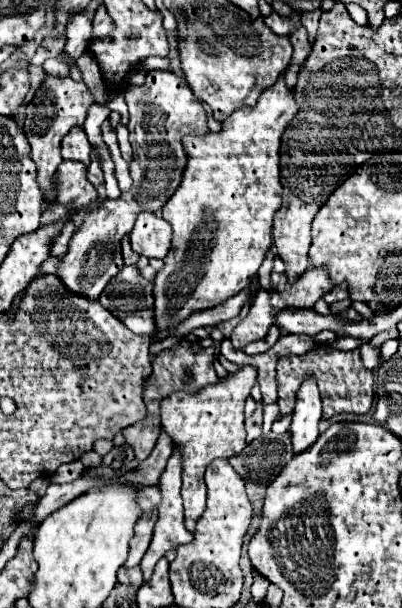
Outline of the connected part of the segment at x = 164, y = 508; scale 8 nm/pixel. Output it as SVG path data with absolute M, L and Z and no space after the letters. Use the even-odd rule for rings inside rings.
M174 447L170 459L168 459L168 465L160 477L160 489L162 489L162 503L158 507L158 523L154 527L154 537L152 537L152 543L140 563L140 569L144 573L144 581L150 579L152 571L154 571L154 565L158 563L160 557L164 557L164 553L168 549L176 549L178 545L182 543L190 543L192 539L192 533L186 529L184 525L184 509L182 509L182 497L180 497L180 487L182 487L182 453L178 447Z

